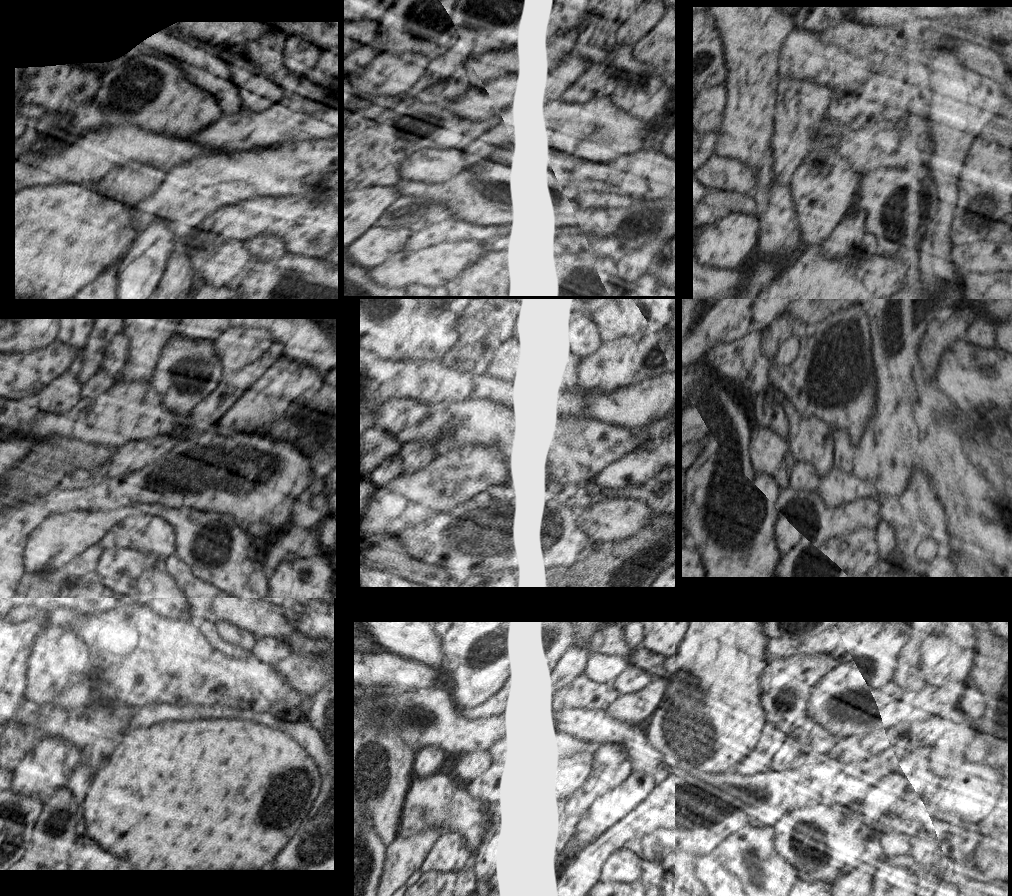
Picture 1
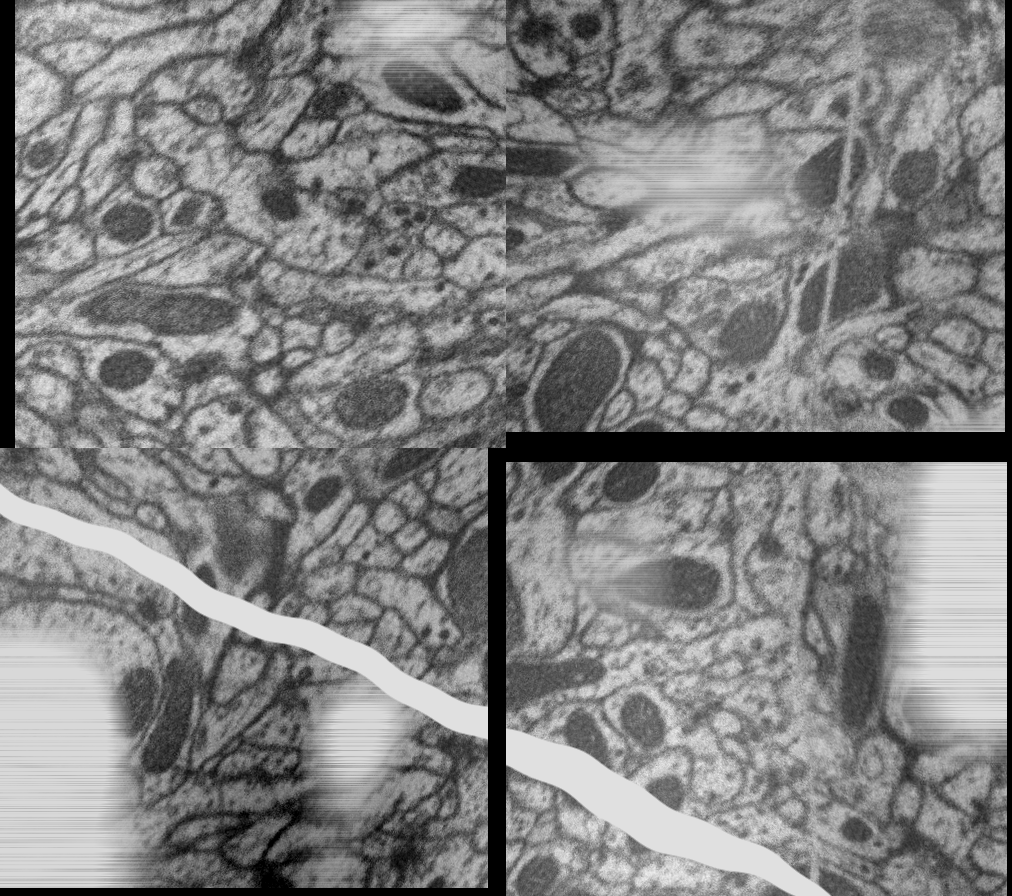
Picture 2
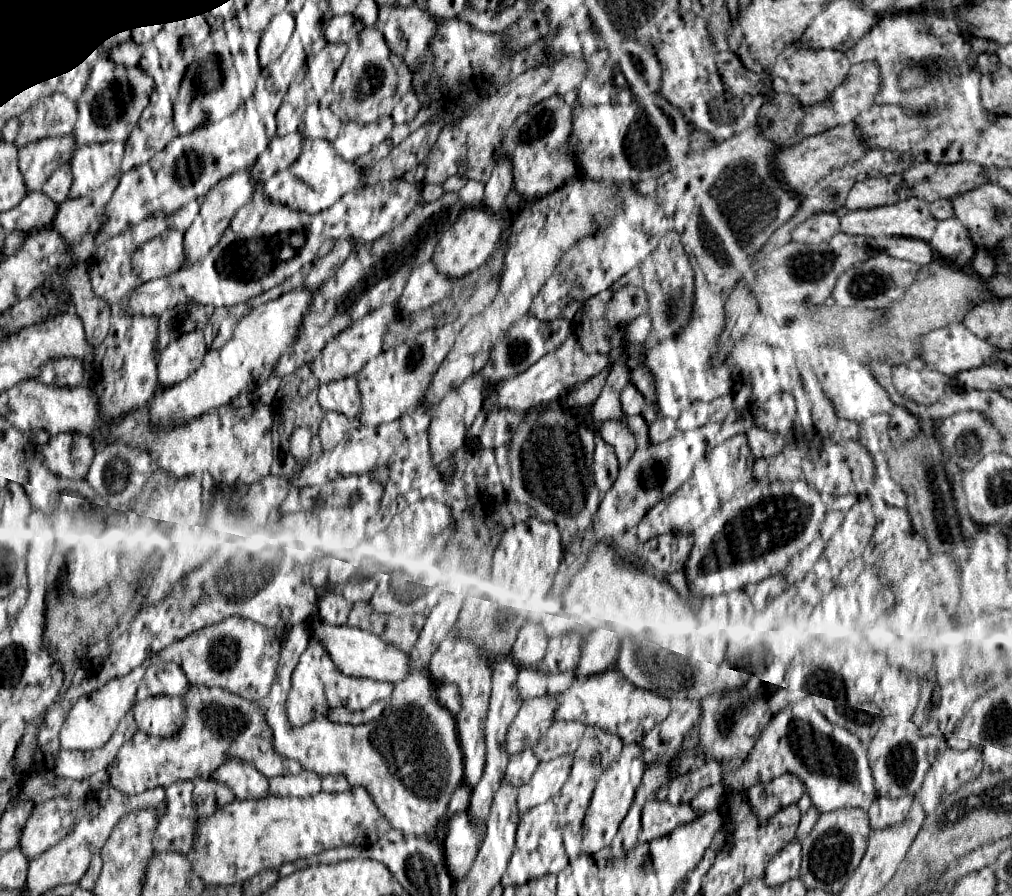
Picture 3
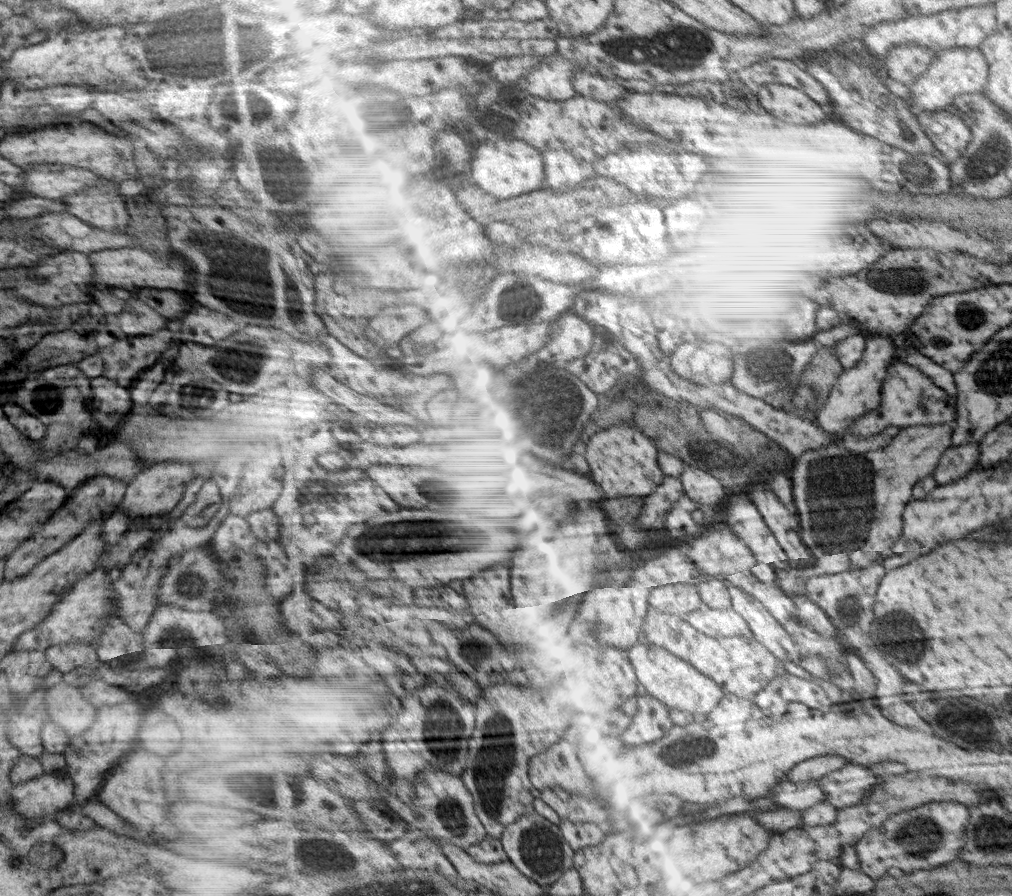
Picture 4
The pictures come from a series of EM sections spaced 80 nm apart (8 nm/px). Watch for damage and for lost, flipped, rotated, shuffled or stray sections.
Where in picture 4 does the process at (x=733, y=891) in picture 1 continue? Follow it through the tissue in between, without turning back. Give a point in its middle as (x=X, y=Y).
(x=561, y=765)

